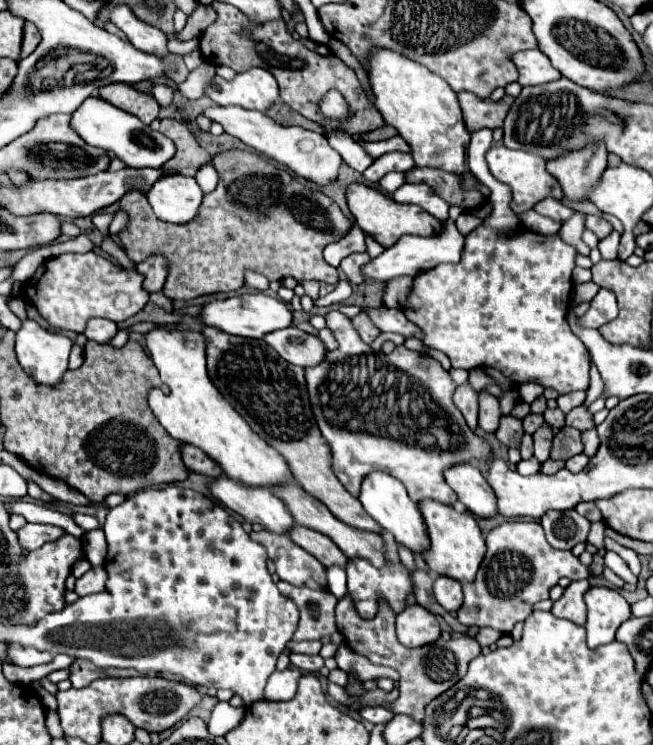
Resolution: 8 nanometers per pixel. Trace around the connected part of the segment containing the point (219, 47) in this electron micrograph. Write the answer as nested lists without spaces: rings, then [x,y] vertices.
[[[213,1],[213,7],[217,11],[217,21],[205,29],[205,35],[201,35],[199,45],[205,61],[213,65],[227,65],[233,71],[241,73],[251,67],[267,69],[279,83],[279,95],[281,99],[301,113],[303,117],[311,121],[319,121],[319,109],[317,109],[317,97],[337,89],[343,93],[351,107],[351,121],[347,121],[347,131],[351,133],[367,133],[373,129],[379,129],[385,125],[379,111],[369,101],[367,93],[363,91],[355,71],[347,67],[341,59],[335,57],[335,53],[327,45],[319,45],[311,39],[293,39],[287,31],[287,23],[283,19],[265,21],[261,25],[251,23],[237,7],[221,1]]]

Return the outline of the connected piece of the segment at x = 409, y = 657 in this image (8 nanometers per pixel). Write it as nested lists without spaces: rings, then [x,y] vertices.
[[[343,597],[337,603],[337,629],[345,635],[345,643],[365,655],[371,663],[375,665],[387,665],[399,671],[401,679],[399,679],[399,699],[393,703],[393,713],[403,713],[413,717],[415,721],[423,721],[425,717],[425,707],[439,697],[441,693],[445,693],[447,689],[451,689],[465,673],[467,673],[467,665],[471,659],[475,659],[481,653],[479,643],[465,635],[465,637],[453,637],[449,641],[435,641],[431,645],[419,647],[419,649],[407,649],[403,645],[399,645],[399,639],[395,637],[395,621],[393,621],[393,613],[391,609],[383,611],[379,609],[379,617],[371,619],[371,621],[363,621],[361,617],[355,617],[355,607],[351,605],[351,597]]]

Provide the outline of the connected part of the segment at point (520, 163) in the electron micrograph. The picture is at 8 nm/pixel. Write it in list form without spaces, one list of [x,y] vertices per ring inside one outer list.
[[[493,145],[487,151],[487,163],[489,169],[493,173],[493,177],[501,183],[507,183],[511,187],[511,209],[515,213],[523,213],[533,209],[535,203],[539,203],[543,197],[555,197],[561,199],[563,191],[559,189],[559,181],[555,181],[555,177],[551,177],[545,169],[545,161],[541,157],[535,157],[533,153],[523,153],[523,151],[513,151],[507,149],[505,145]]]

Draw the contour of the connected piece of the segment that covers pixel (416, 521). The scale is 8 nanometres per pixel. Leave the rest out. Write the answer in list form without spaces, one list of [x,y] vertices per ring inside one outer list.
[[[371,473],[371,477],[367,477],[367,481],[363,481],[361,487],[361,495],[359,501],[363,503],[365,511],[389,533],[393,533],[395,541],[403,547],[407,547],[411,553],[423,555],[423,551],[427,551],[429,547],[429,535],[427,535],[427,527],[423,521],[423,515],[417,507],[415,501],[409,499],[405,487],[401,481],[387,477],[385,473]]]

